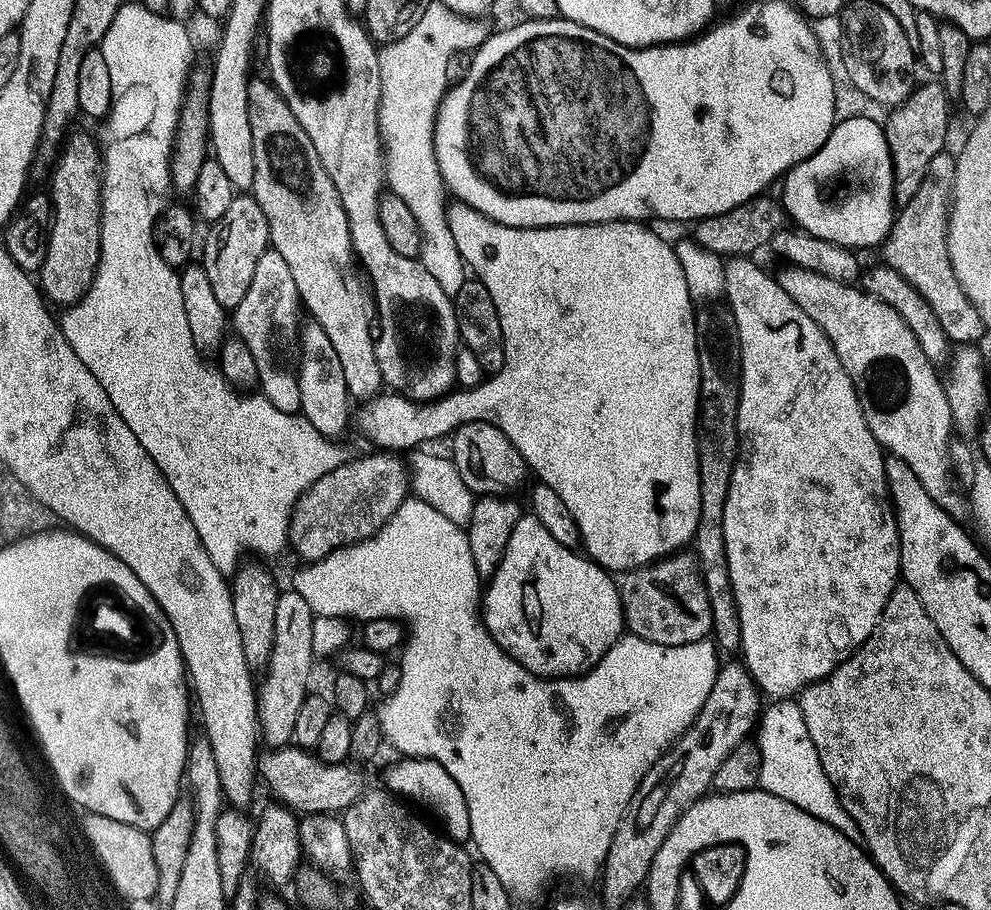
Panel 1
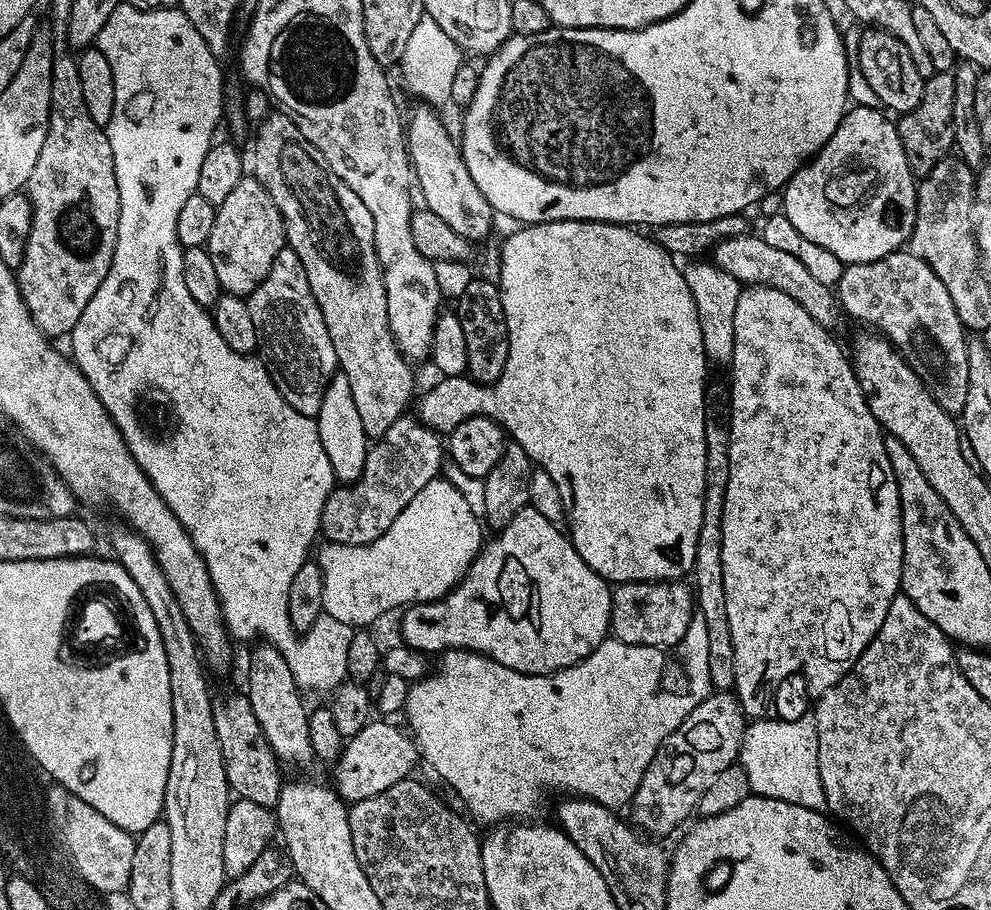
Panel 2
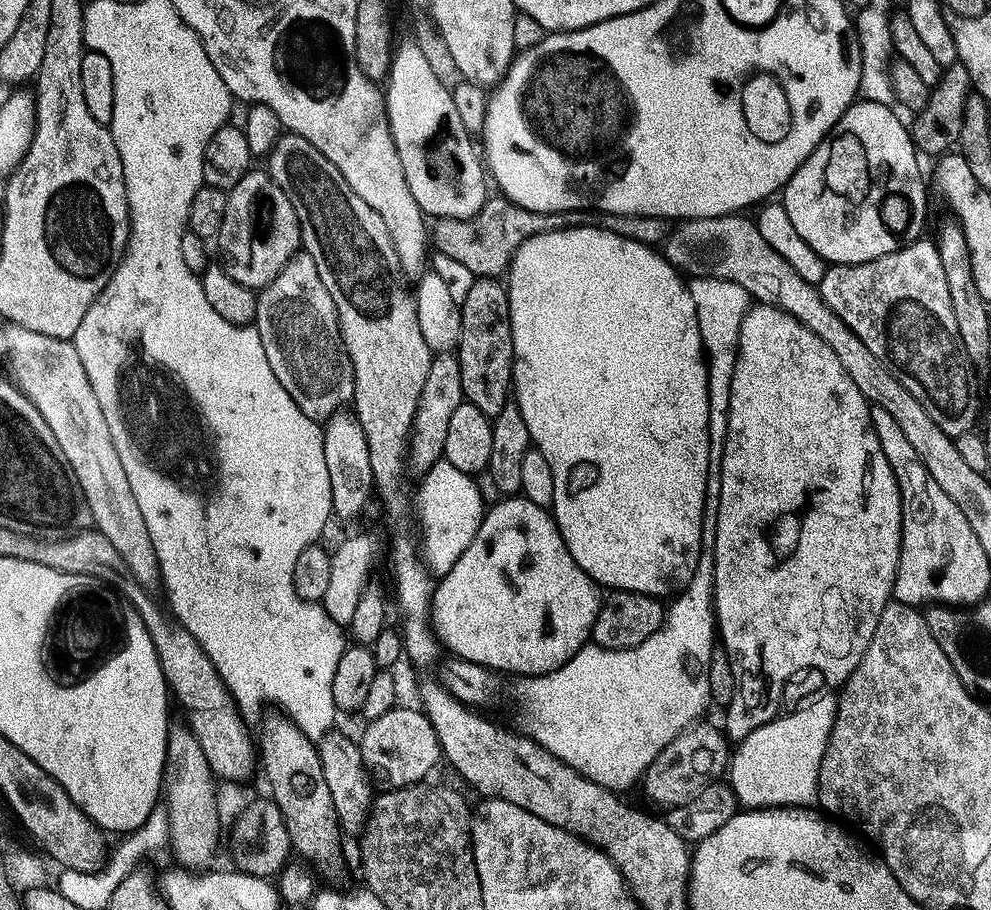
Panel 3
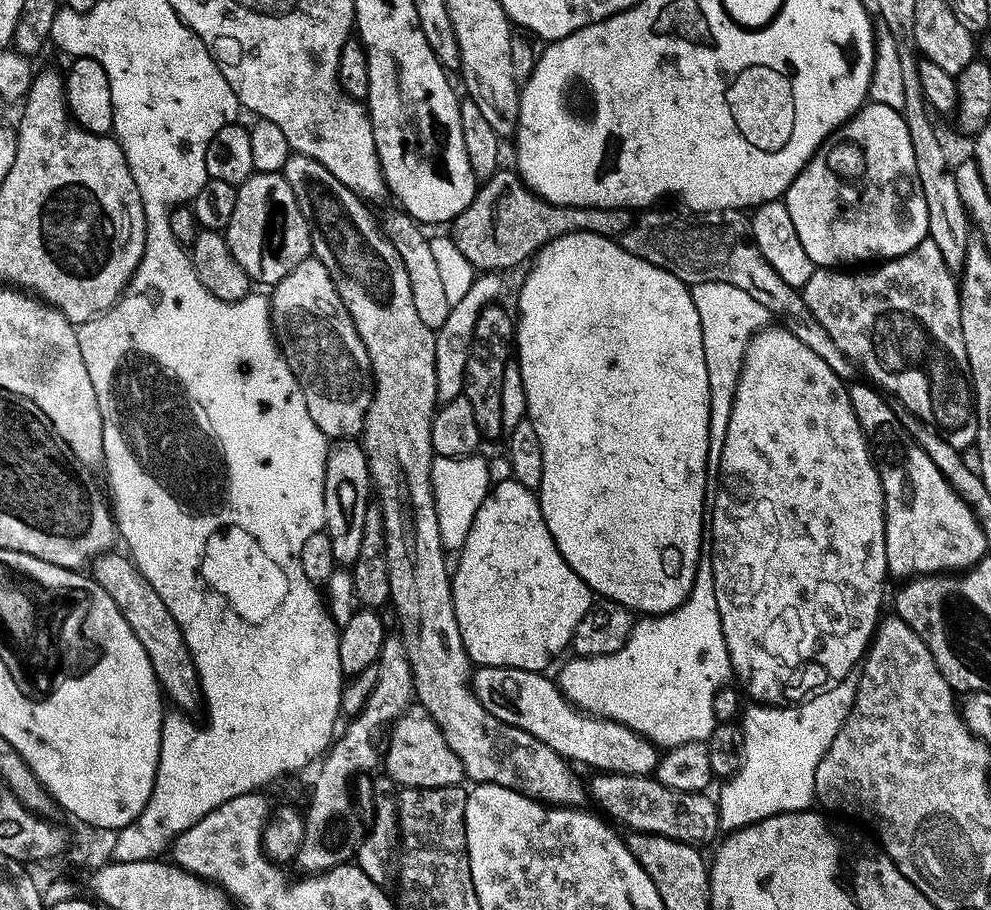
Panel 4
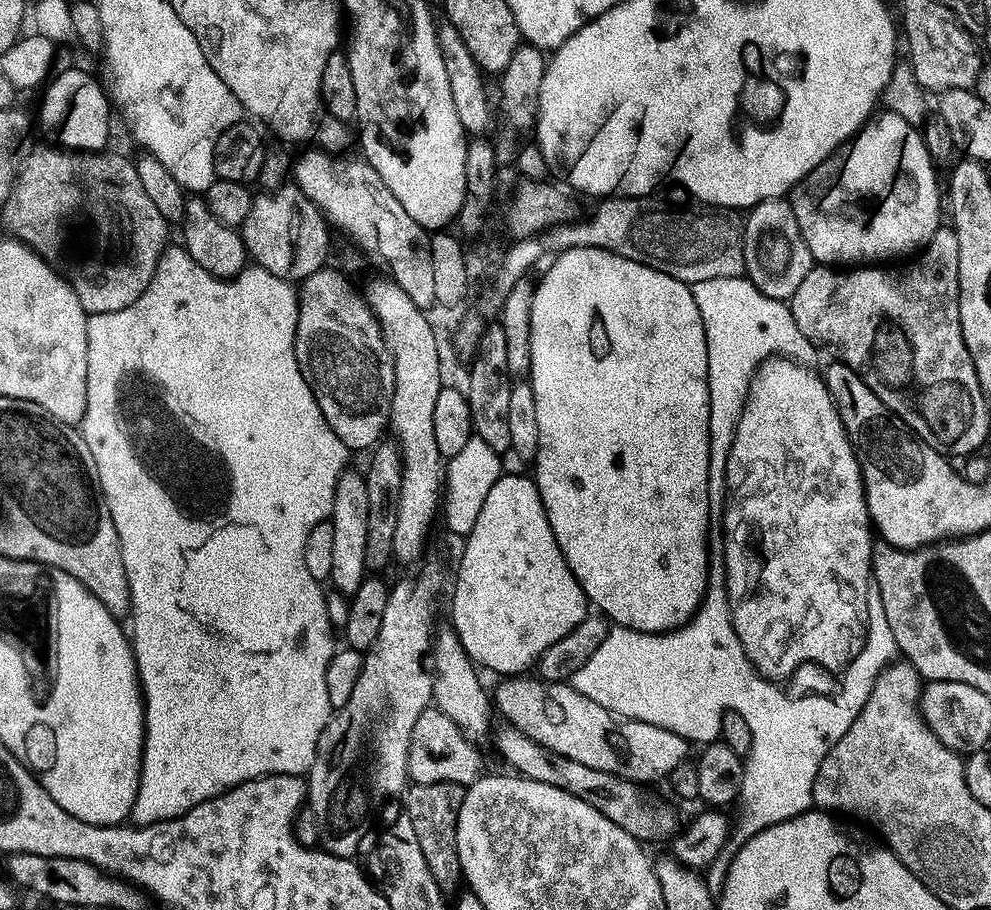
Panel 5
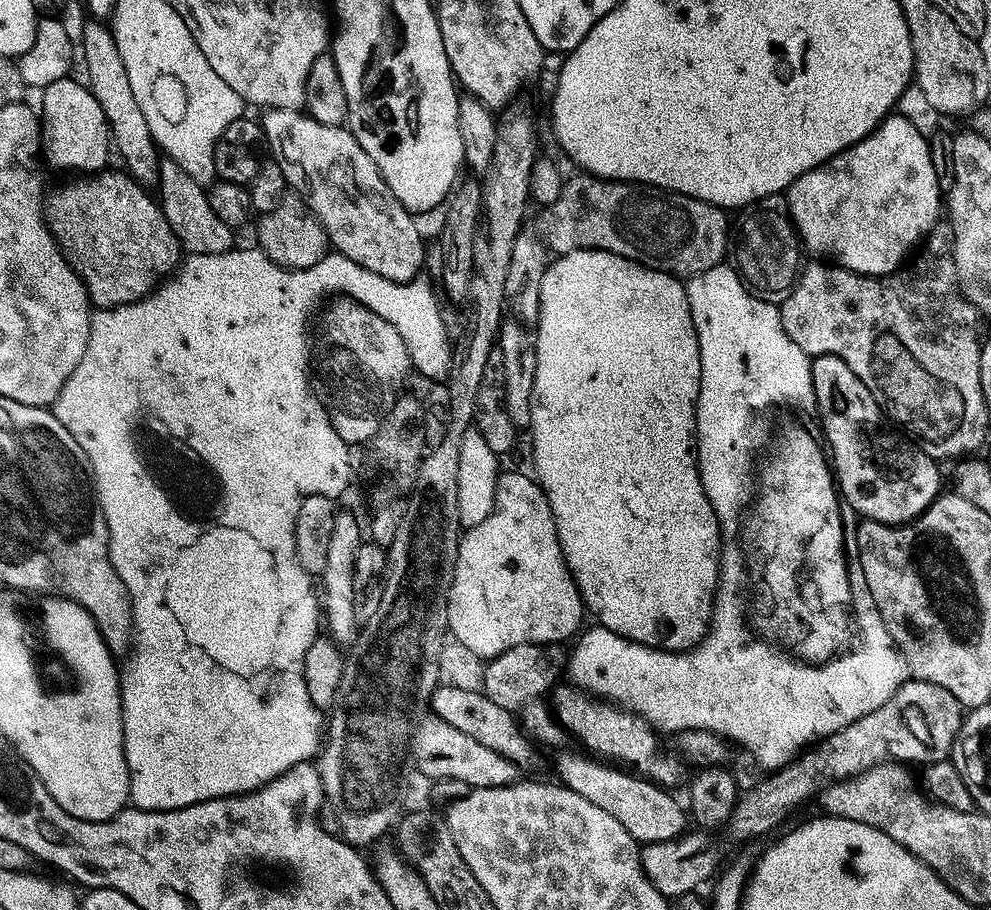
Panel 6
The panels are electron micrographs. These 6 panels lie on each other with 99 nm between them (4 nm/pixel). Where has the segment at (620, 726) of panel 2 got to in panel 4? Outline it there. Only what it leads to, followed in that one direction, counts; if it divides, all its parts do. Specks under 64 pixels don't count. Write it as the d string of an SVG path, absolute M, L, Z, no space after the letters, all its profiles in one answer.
M700 570L682 606L672 612L664 612L661 616L637 619L627 642L614 654L572 658L561 670L558 685L569 703L585 713L624 724L656 746L667 750L680 744L707 741L717 725L714 696L729 683L732 675L730 654L722 634L722 618L718 614L718 598L714 598L714 574L711 570Z

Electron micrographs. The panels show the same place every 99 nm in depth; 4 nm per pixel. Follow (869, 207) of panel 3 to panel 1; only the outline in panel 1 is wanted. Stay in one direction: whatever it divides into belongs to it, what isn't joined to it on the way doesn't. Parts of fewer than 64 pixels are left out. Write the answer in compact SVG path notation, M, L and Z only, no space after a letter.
M848 116L837 119L826 142L808 160L789 168L783 177L784 200L782 207L795 227L814 234L826 242L834 242L843 248L861 250L883 245L894 219L894 174L890 150L886 146L881 121L868 116Z

